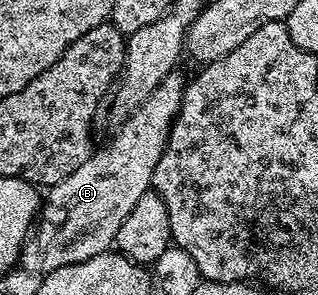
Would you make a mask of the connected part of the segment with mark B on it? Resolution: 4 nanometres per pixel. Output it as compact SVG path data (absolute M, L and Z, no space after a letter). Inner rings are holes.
M174 72L162 80L159 88L120 123L121 128L109 146L94 149L92 156L79 164L67 180L48 187L35 233L26 239L21 250L21 268L44 276L112 249L119 228L123 228L123 220L127 220L131 208L139 204L139 196L150 193L155 164L159 164L159 156L163 156L169 133L181 110L181 95L187 89L187 83L179 75Z

